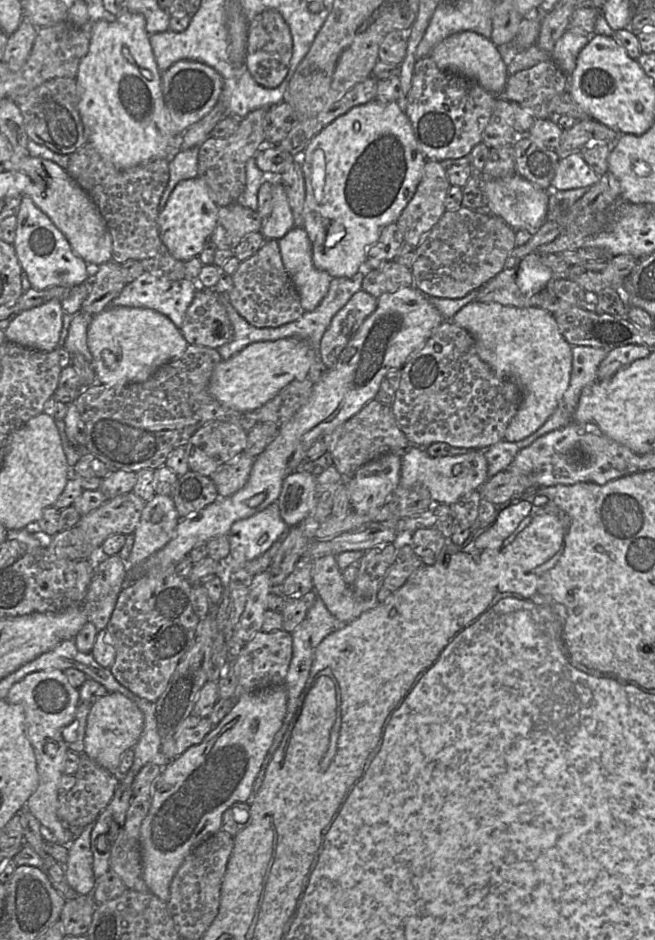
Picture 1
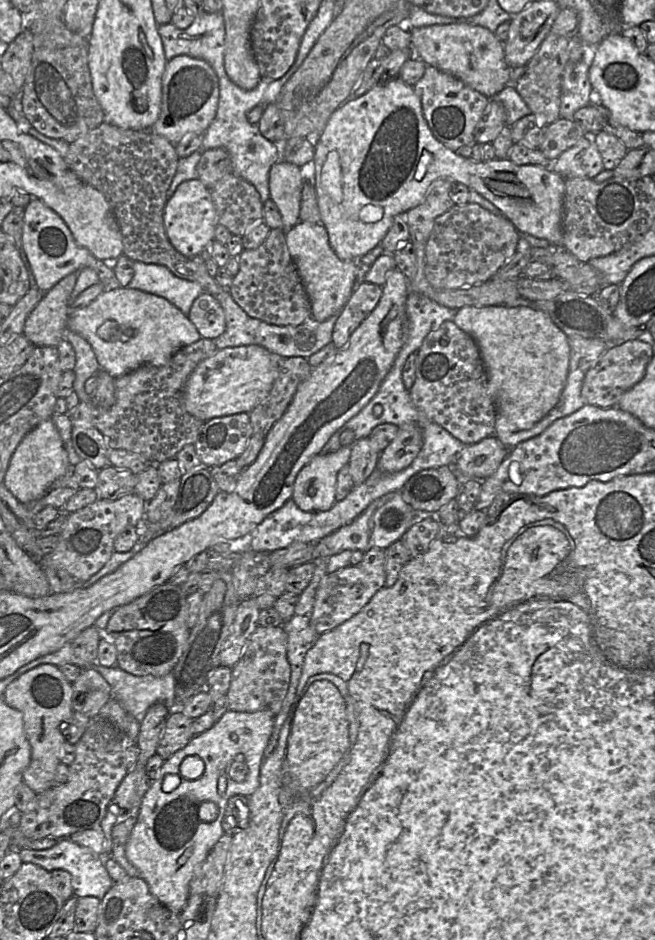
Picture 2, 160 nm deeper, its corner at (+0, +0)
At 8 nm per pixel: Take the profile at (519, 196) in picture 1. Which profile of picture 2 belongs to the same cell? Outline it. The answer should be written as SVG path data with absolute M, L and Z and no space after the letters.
M398 76L374 85L359 97L350 97L330 116L315 144L314 188L329 244L341 260L358 260L381 243L394 217L423 202L432 182L440 178L462 183L490 201L519 233L563 245L565 179L549 167L516 165L509 159L475 162L458 155L439 142L423 115L421 99L413 86Z

